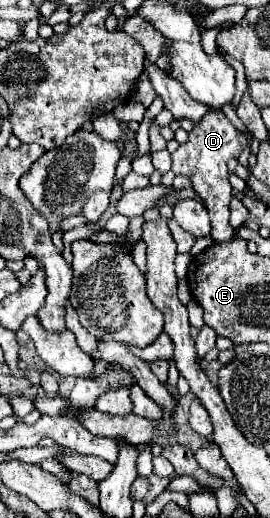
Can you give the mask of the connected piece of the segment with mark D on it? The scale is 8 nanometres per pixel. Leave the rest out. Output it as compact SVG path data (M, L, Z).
M212 111L194 127L188 143L180 145L172 153L174 175L184 175L190 179L194 193L202 199L204 207L210 213L214 241L226 241L226 239L230 239L230 235L234 235L234 229L228 223L228 217L230 217L228 203L232 199L232 187L228 183L226 161L232 157L238 159L238 155L242 153L246 143L248 143L248 139L224 117L222 111Z

